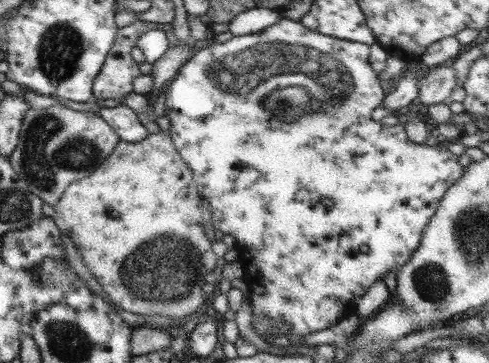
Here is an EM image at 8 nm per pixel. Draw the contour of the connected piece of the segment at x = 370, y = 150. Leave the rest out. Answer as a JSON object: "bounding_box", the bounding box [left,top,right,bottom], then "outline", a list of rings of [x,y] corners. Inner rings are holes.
{"bounding_box":[165,16,464,347],"outline":[[[283,16],[257,33],[232,36],[224,43],[209,41],[199,45],[190,59],[178,68],[174,79],[168,83],[165,92],[165,113],[170,127],[168,134],[176,153],[192,173],[192,180],[197,193],[209,206],[210,221],[214,232],[225,234],[237,240],[237,259],[244,267],[245,283],[249,289],[249,297],[253,315],[251,319],[272,319],[290,325],[290,329],[282,334],[258,335],[272,347],[298,346],[304,343],[306,333],[314,333],[328,329],[338,323],[338,319],[355,313],[357,301],[374,281],[384,281],[387,271],[397,272],[418,248],[422,231],[426,228],[430,217],[436,212],[438,203],[444,193],[462,176],[464,168],[457,163],[456,155],[450,153],[445,145],[426,146],[410,141],[403,131],[403,126],[385,127],[380,122],[370,119],[373,110],[378,109],[386,93],[380,87],[380,79],[368,63],[369,45],[362,42],[344,41],[332,36],[320,34],[304,28],[298,20],[289,20]],[[284,87],[302,87],[314,103],[314,109],[302,112],[300,116],[282,121],[274,119],[268,110],[261,109],[261,102],[270,91]],[[320,199],[332,201],[332,207],[321,205]]]}

